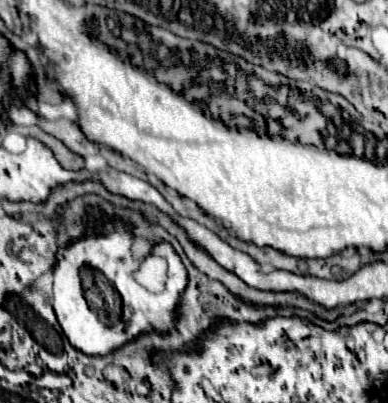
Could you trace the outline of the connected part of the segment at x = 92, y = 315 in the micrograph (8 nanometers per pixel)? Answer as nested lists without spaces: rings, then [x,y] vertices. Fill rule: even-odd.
[[[95,213],[97,219],[105,225],[107,235],[99,237],[95,233],[95,223],[89,223],[87,237],[75,241],[67,249],[56,254],[53,267],[53,309],[57,319],[69,339],[69,343],[85,355],[105,357],[121,349],[129,341],[137,339],[145,331],[169,333],[179,315],[181,293],[185,291],[187,269],[183,267],[179,255],[169,243],[161,243],[159,255],[169,263],[169,279],[163,293],[151,293],[145,287],[137,285],[129,263],[129,229],[125,223],[113,225],[101,213]],[[135,321],[135,327],[127,333],[127,325]]]

